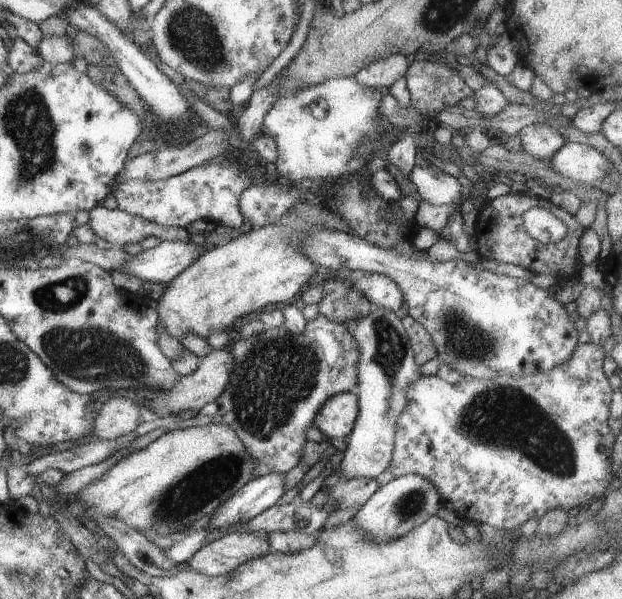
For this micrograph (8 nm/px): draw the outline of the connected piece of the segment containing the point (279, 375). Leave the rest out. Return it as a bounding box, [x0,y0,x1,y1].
[178,313,359,477]

